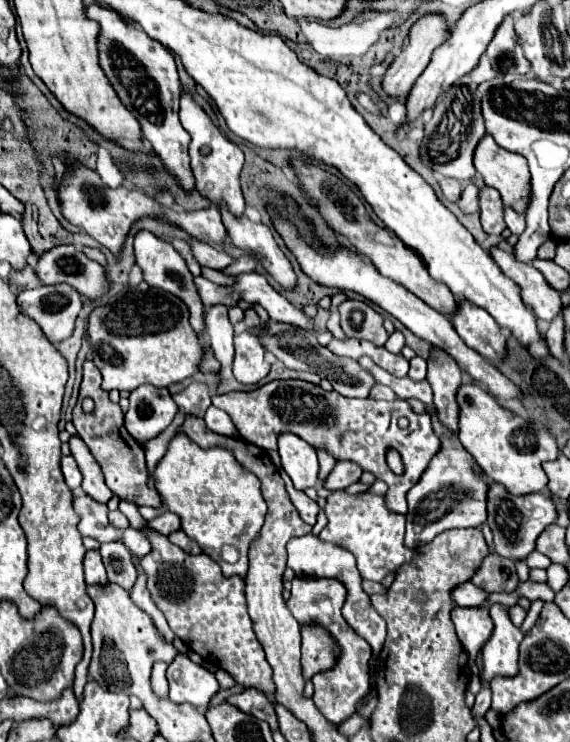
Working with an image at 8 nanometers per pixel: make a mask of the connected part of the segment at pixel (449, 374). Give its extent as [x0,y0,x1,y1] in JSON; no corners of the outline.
[426,347,462,431]

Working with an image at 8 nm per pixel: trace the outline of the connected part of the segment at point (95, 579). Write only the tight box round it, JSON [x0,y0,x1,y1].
[84,549,106,583]

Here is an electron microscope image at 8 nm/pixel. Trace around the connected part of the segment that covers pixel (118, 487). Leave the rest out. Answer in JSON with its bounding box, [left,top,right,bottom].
[72,359,160,507]

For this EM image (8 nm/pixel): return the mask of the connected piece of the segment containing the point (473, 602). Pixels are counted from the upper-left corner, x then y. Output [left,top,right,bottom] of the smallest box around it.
[450,581,486,607]

